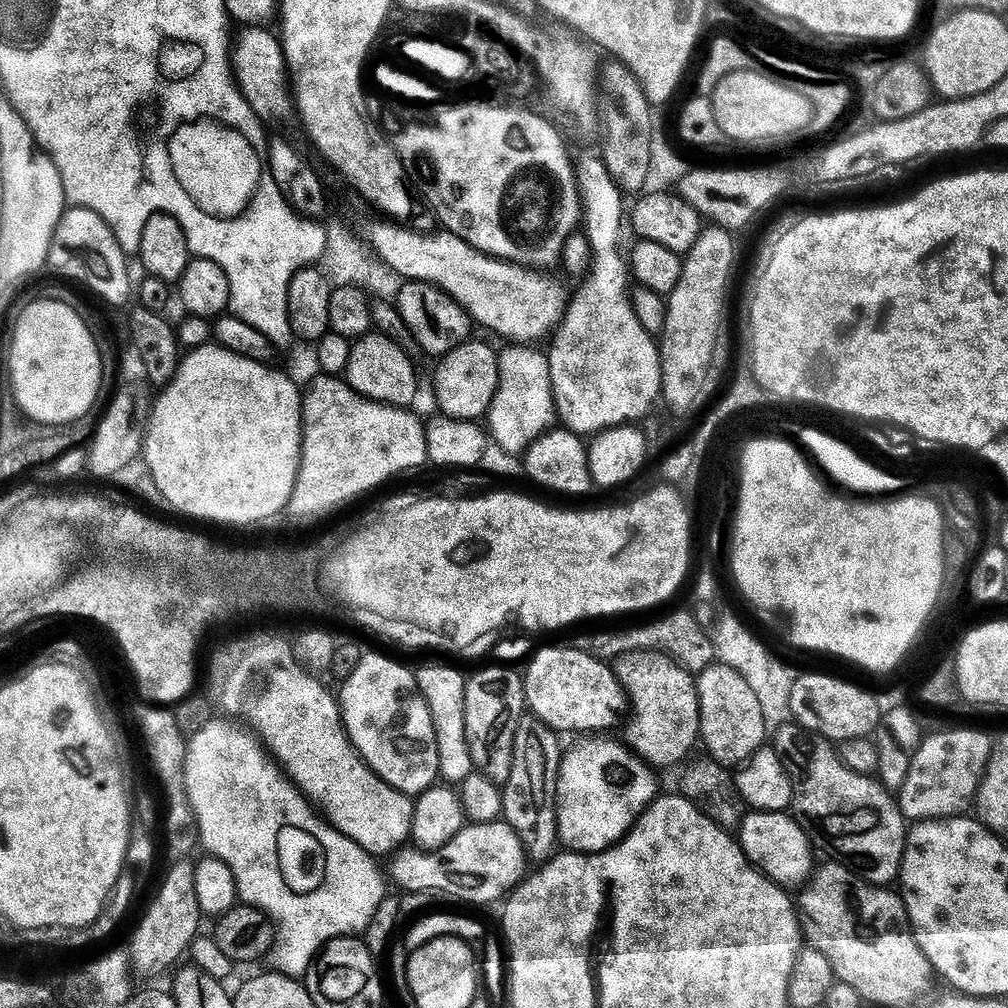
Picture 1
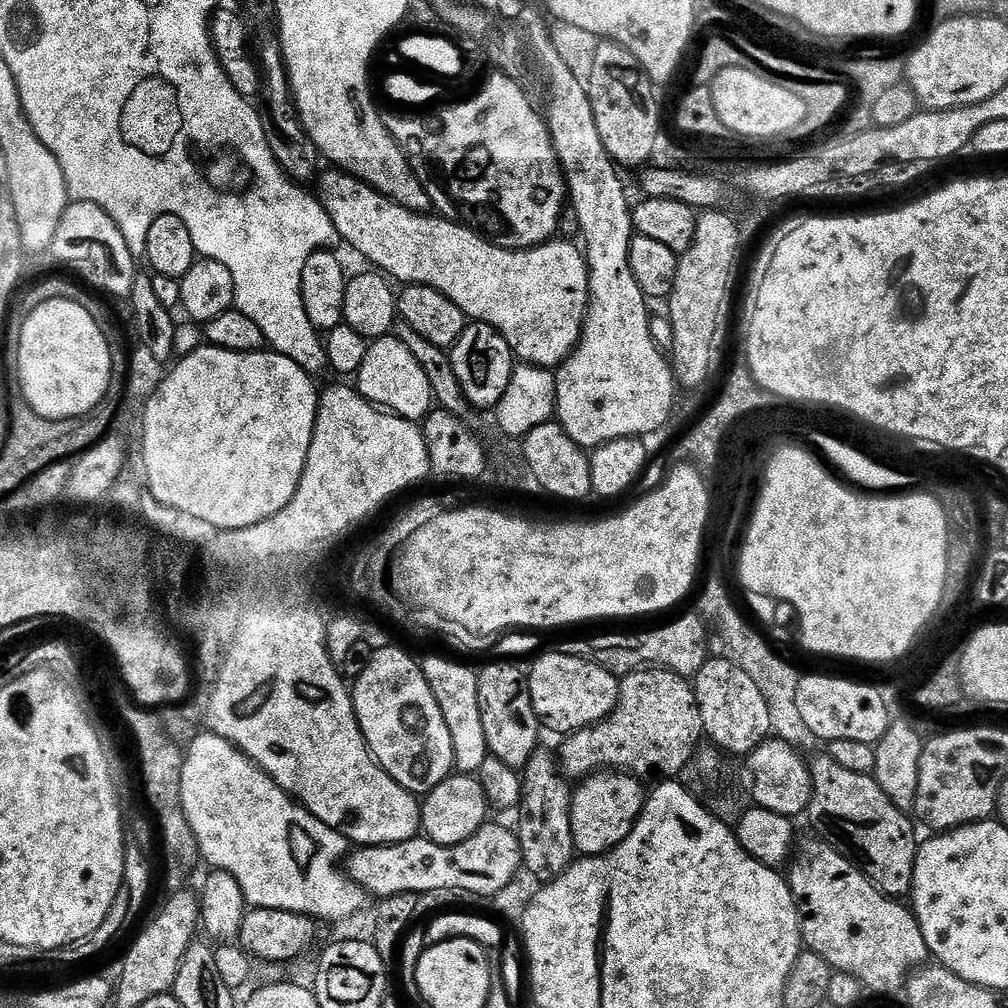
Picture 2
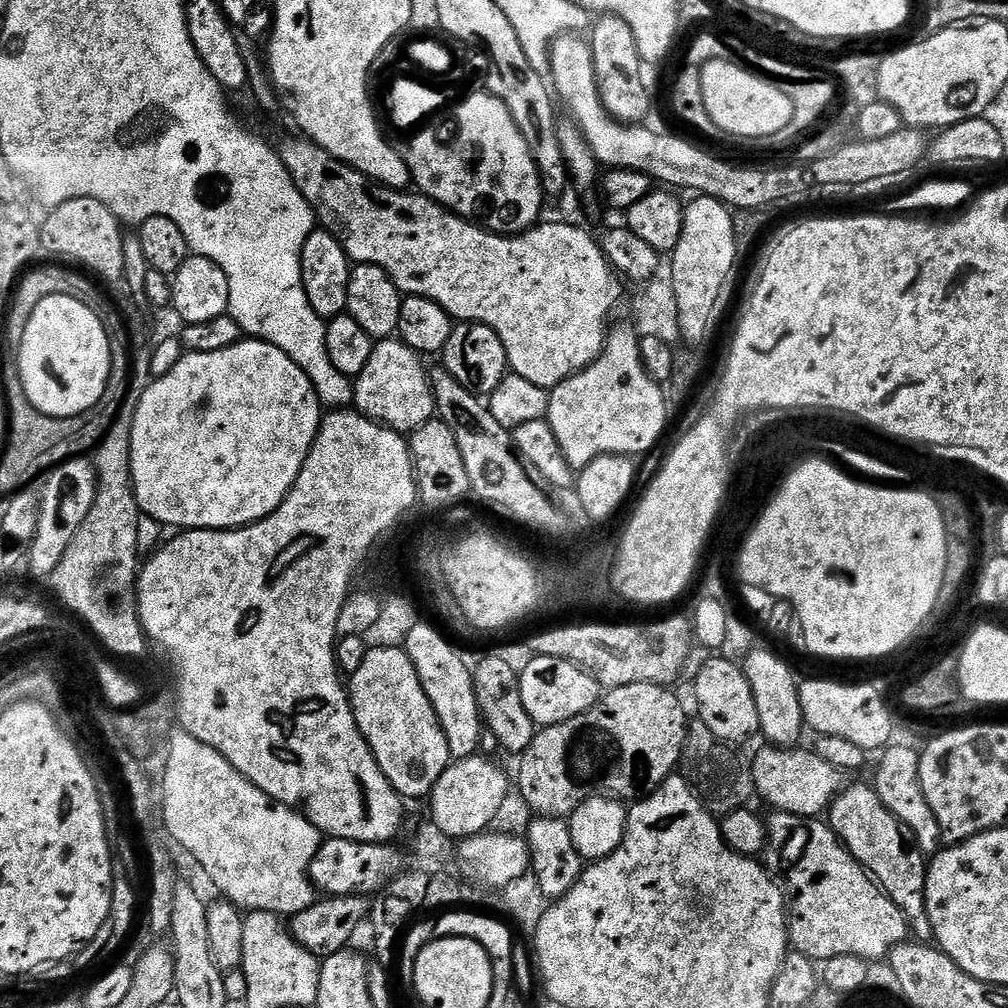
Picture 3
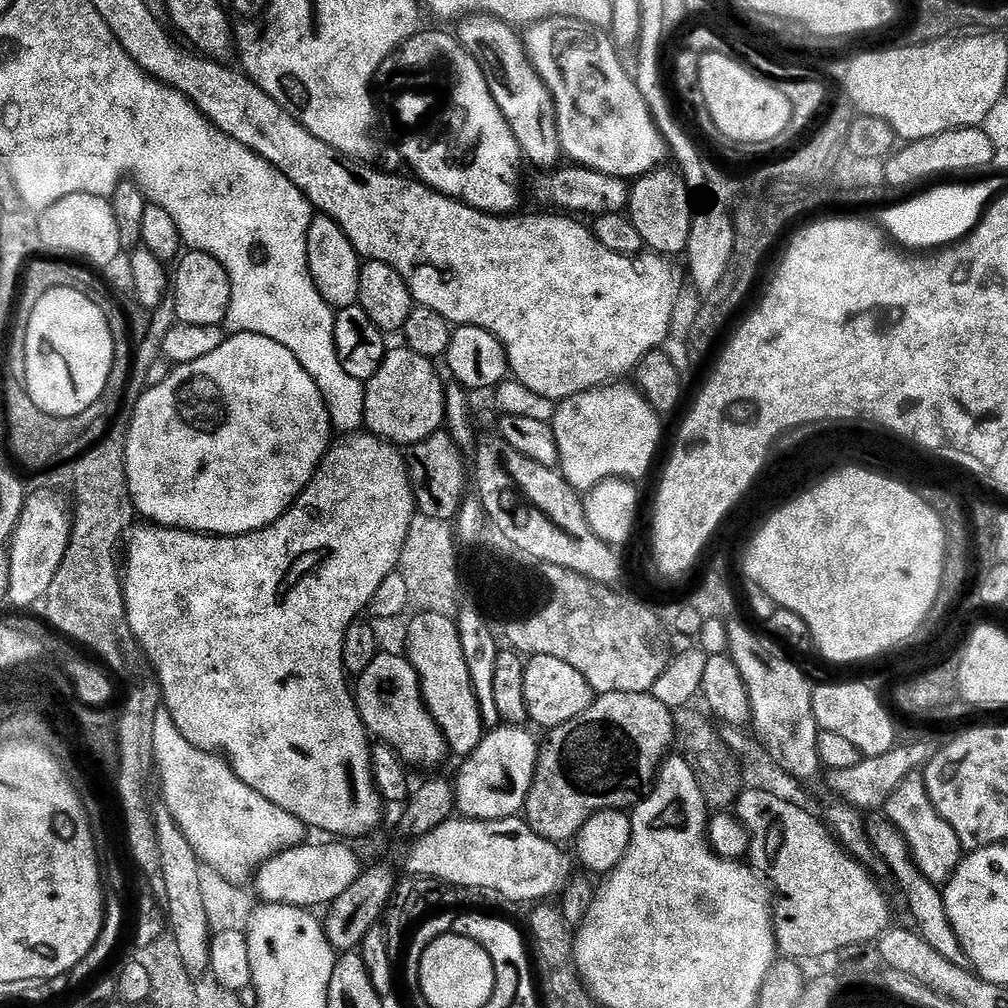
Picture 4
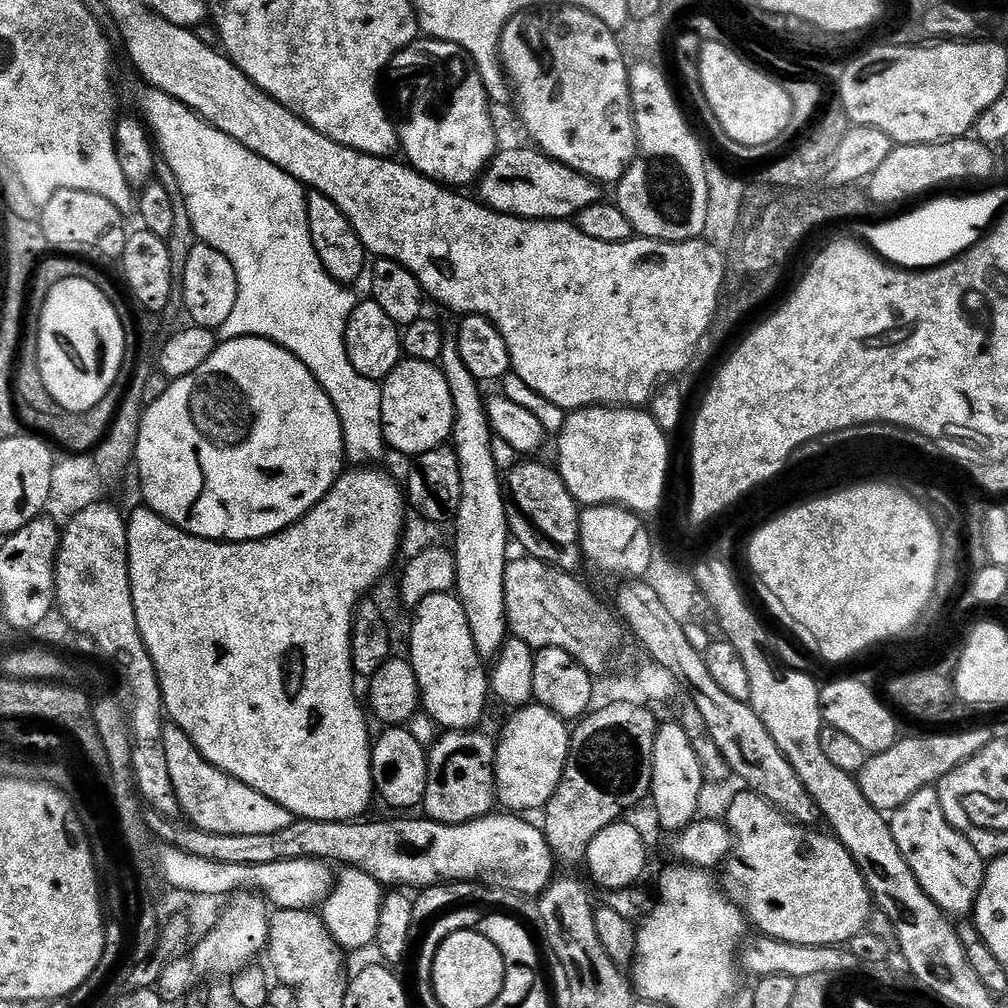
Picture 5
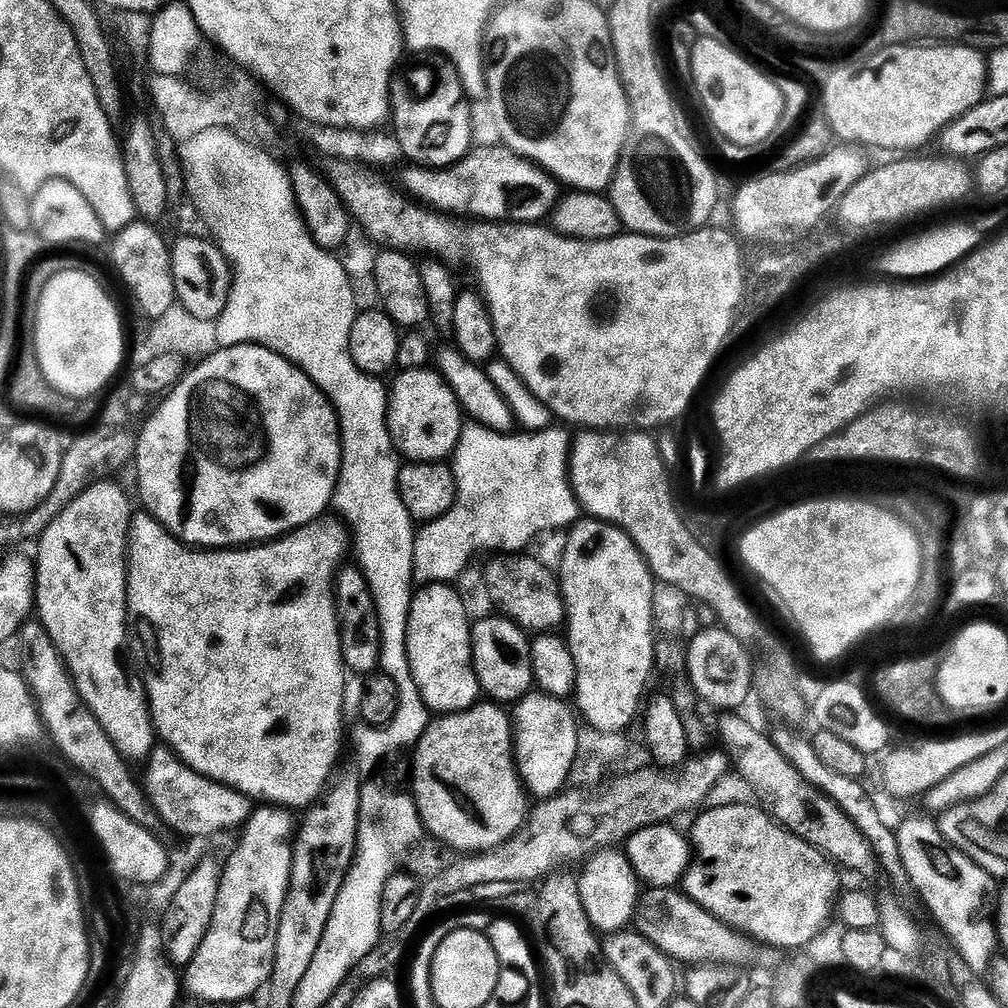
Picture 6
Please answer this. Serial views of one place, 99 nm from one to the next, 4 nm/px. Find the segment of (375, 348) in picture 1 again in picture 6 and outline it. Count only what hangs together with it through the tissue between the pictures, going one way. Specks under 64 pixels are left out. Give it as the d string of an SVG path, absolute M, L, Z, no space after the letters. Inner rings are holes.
M431 367L410 368L399 374L396 381L391 381L388 394L388 429L399 455L421 464L447 461L465 426L461 406L451 386Z

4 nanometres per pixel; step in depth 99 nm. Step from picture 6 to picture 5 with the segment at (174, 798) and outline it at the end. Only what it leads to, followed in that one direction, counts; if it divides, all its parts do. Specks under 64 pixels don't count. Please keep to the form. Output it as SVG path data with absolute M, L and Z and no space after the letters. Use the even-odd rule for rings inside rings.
M165 727L164 750L180 811L192 819L189 821L195 827L214 834L274 834L278 830L286 830L286 826L292 824L292 813L278 806L278 802L258 794L258 790L238 782L206 762L180 728Z

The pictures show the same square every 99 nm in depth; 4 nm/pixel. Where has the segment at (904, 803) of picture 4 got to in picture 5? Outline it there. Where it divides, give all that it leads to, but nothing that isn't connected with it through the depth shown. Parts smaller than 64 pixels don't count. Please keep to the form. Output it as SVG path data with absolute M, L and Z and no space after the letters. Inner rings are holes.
M928 790L914 793L903 807L891 813L890 825L900 855L909 864L921 890L949 917L964 916L967 912L969 915L986 868L968 839L948 825L933 793Z

